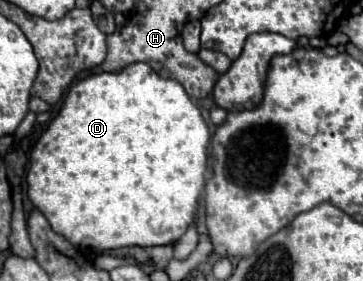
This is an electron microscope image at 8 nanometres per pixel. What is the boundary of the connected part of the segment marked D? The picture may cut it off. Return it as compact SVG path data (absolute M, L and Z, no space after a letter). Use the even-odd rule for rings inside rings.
M135 62L123 68L121 72L101 72L95 76L89 76L85 80L79 80L73 84L63 100L63 106L59 114L49 122L47 130L35 144L29 160L29 172L27 172L27 196L29 200L45 214L51 228L65 236L73 246L81 248L97 248L97 250L115 250L115 248L151 248L151 246L171 246L177 244L179 238L187 232L189 224L195 222L199 196L205 188L205 170L207 170L207 144L209 144L209 128L199 112L199 108L191 102L183 86L171 78L161 78L157 72L151 70L145 62Z

